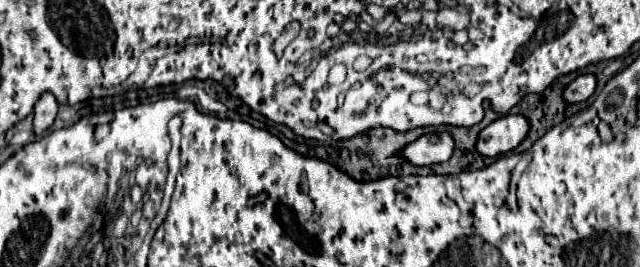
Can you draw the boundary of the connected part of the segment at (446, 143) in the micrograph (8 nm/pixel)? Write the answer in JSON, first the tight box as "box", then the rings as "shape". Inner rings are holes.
{"box":[402,132,454,166],"shape":[[[448,132],[424,134],[416,142],[408,144],[402,156],[414,166],[430,166],[450,160],[454,152],[454,138]]]}

